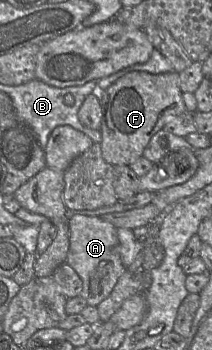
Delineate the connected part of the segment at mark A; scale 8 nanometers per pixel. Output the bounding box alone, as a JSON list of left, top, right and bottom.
[66,213,126,307]

